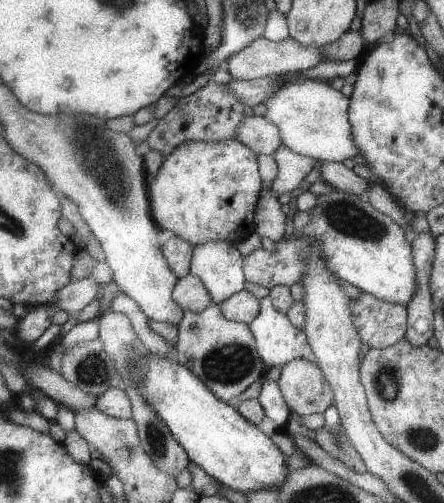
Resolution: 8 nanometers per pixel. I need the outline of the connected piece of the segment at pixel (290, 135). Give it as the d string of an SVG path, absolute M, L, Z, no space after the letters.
M288 73L279 76L285 77L279 82L279 87L271 98L268 97L263 102L267 108L266 114L263 116L278 127L282 145L286 145L296 154L312 157L315 161L322 159L340 163L359 154L358 146L354 146L354 142L352 142L353 132L350 132L350 130L354 130L354 126L350 126L350 122L348 122L348 104L351 102L348 102L348 98L342 92L334 90L322 79L309 79L300 75L291 77Z

